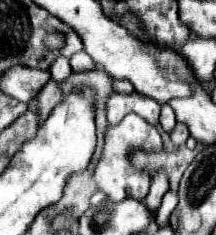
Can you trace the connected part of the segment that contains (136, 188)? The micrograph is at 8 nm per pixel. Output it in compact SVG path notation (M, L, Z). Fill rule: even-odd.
M129 114L129 116L125 116L121 120L119 126L109 126L107 140L105 140L105 146L103 146L103 158L97 164L95 176L93 176L95 182L97 182L97 186L99 186L99 190L105 192L109 200L115 200L115 202L125 200L125 198L137 198L137 200L141 200L149 192L149 184L151 184L149 176L143 174L143 172L139 172L139 170L135 170L131 166L131 162L127 160L127 154L133 148L135 150L155 150L155 152L159 152L163 148L163 142L161 142L159 130L155 126L147 124L143 118L139 118L135 114Z

